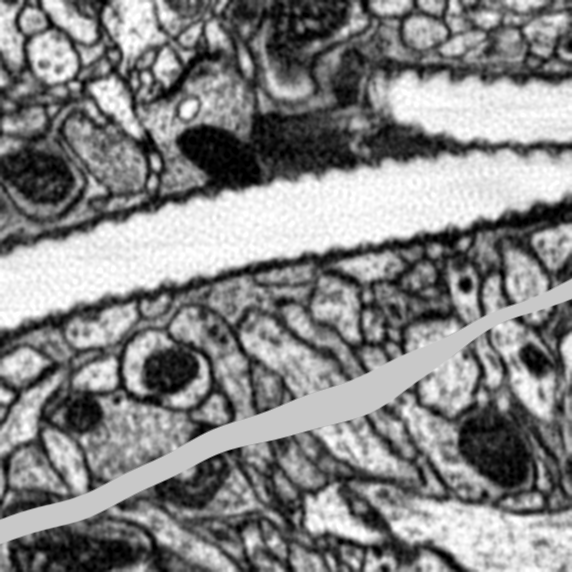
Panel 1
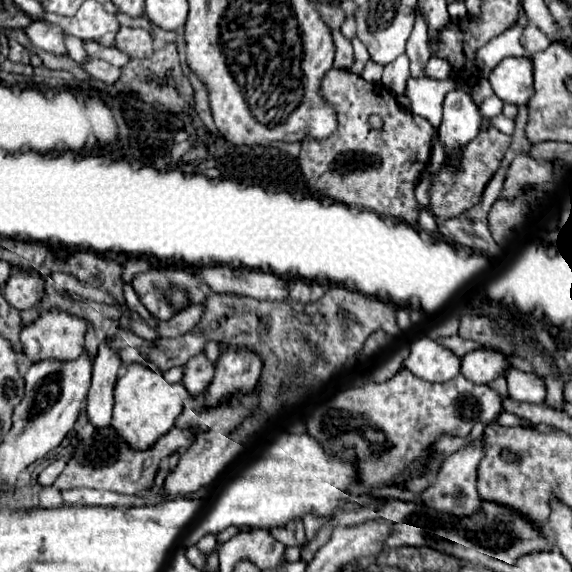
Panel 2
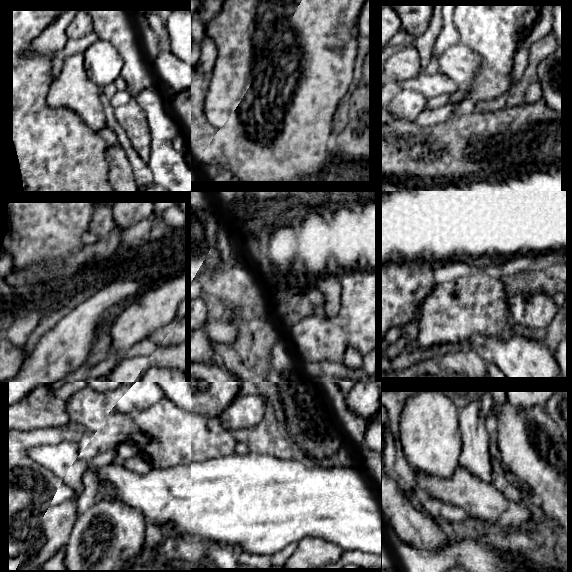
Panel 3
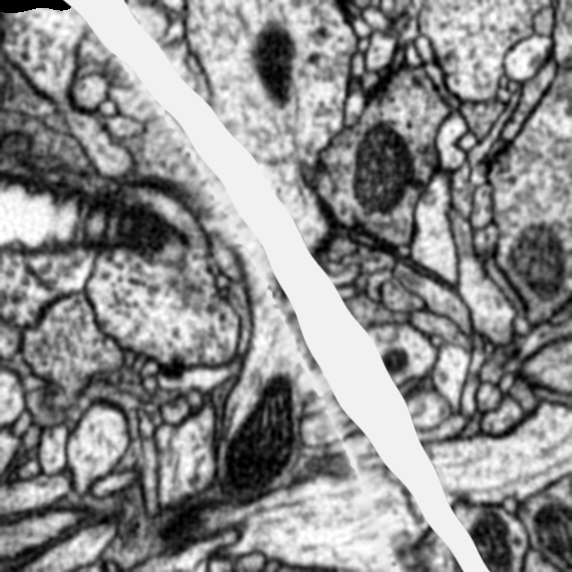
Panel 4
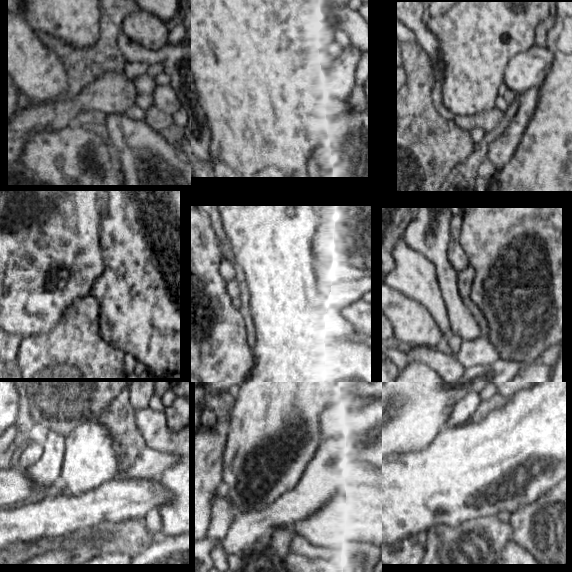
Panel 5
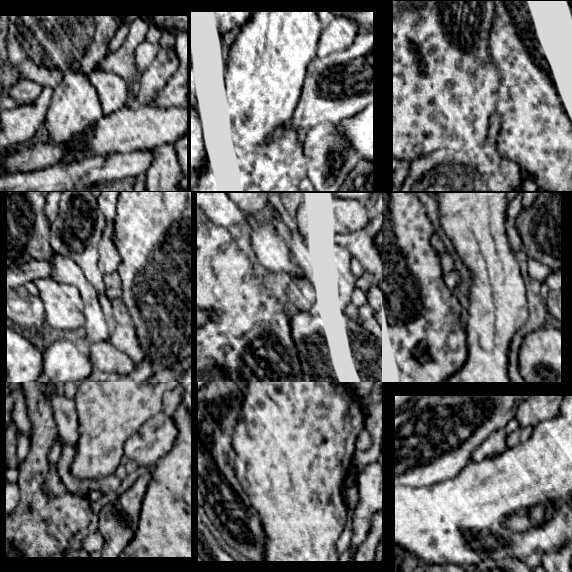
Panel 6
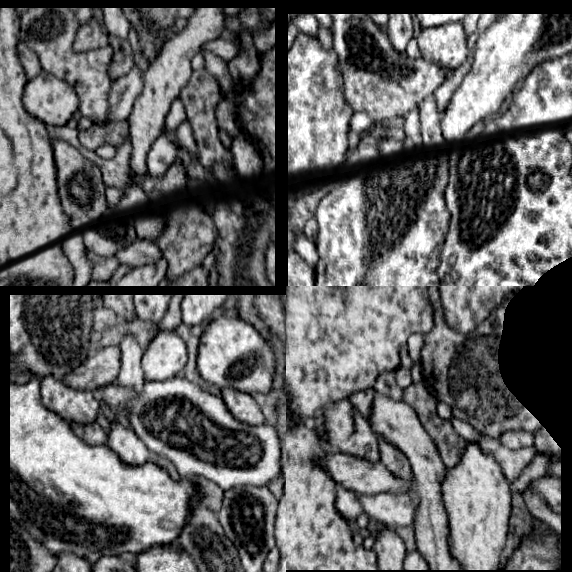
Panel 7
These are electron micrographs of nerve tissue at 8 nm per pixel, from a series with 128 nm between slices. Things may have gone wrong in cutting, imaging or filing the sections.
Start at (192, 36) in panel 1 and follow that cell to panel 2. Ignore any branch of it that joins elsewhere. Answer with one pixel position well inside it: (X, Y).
(373, 72)

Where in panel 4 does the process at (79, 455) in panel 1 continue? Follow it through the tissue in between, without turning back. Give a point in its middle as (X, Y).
(486, 546)

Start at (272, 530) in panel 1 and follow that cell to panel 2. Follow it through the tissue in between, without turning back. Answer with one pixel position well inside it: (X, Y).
(292, 536)

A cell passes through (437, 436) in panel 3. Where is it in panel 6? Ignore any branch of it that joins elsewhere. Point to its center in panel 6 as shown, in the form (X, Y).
(76, 104)

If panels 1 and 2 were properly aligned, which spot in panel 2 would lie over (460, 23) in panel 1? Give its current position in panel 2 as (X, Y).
(104, 29)

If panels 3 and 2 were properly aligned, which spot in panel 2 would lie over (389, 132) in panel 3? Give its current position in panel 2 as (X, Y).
(149, 109)

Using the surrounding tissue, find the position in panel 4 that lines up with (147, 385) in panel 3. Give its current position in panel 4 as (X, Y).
(449, 366)

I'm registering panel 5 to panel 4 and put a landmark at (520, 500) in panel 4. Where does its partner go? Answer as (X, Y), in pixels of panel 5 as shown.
(509, 494)

